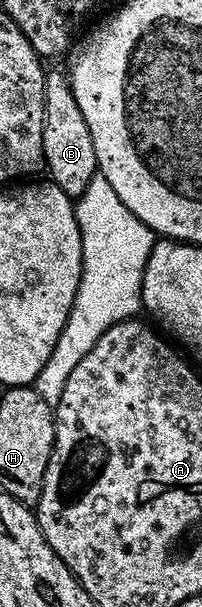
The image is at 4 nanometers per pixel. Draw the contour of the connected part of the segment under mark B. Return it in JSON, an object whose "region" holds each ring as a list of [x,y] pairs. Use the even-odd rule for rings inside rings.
{"region":[[[45,72],[44,75],[44,130],[42,131],[42,147],[44,148],[43,168],[48,169],[47,176],[66,195],[79,199],[86,191],[90,179],[98,175],[96,156],[94,155],[94,139],[90,139],[90,127],[86,119],[82,119],[82,111],[78,111],[78,99],[74,99],[72,85],[68,81],[67,72]]]}

